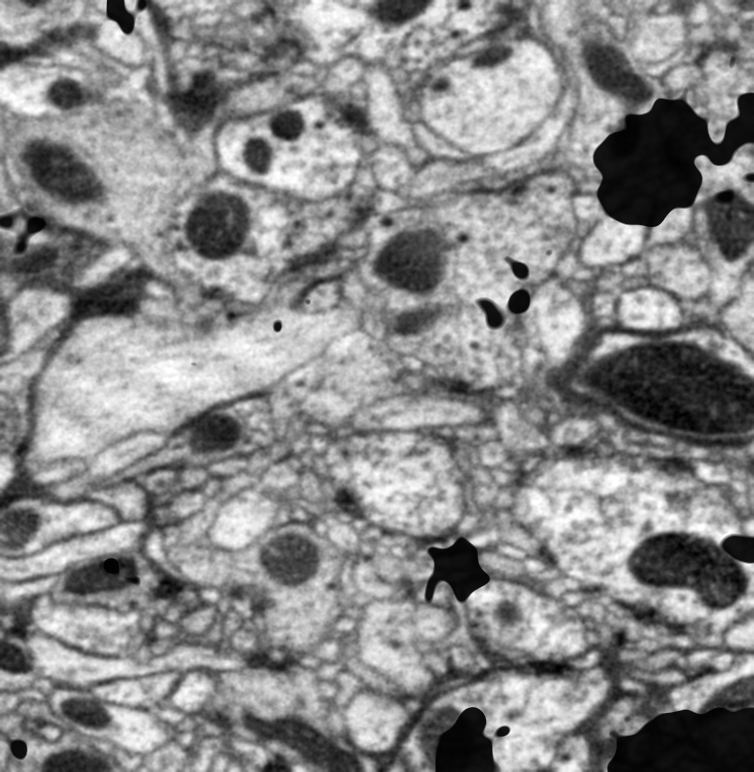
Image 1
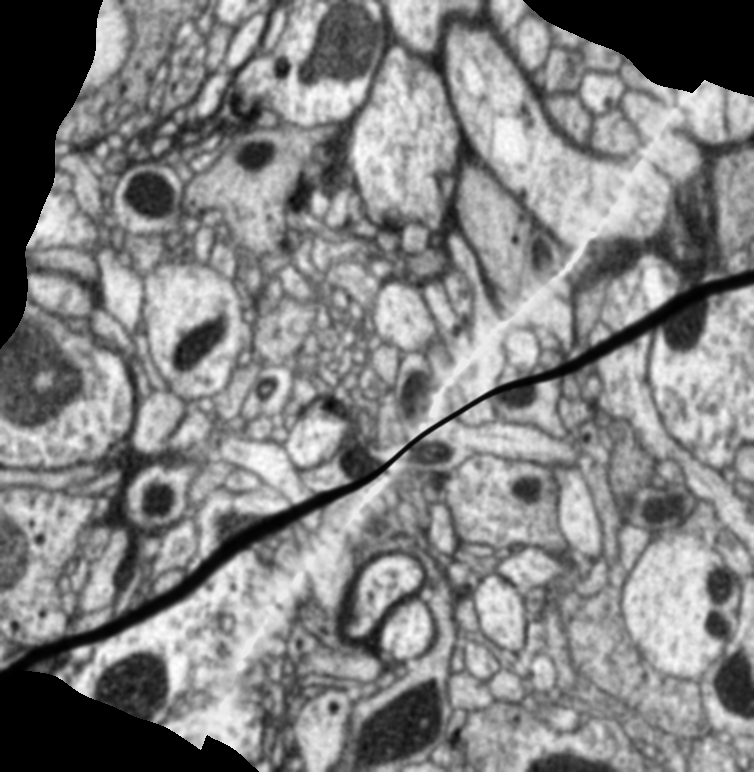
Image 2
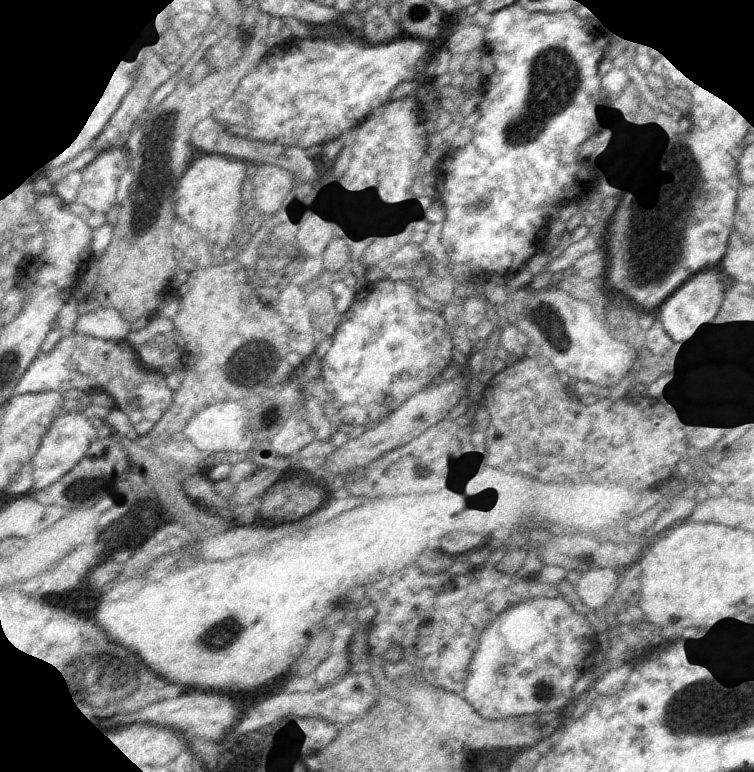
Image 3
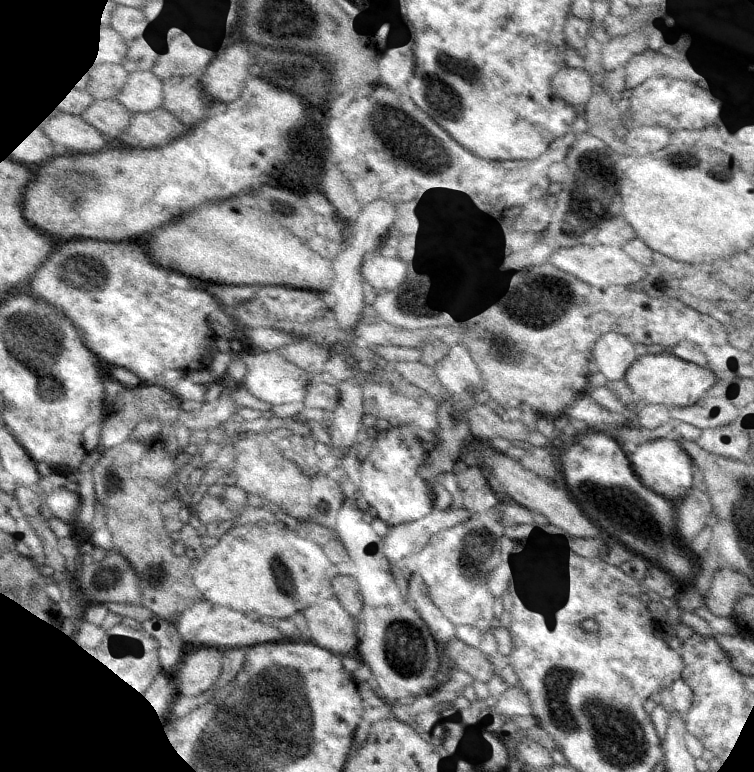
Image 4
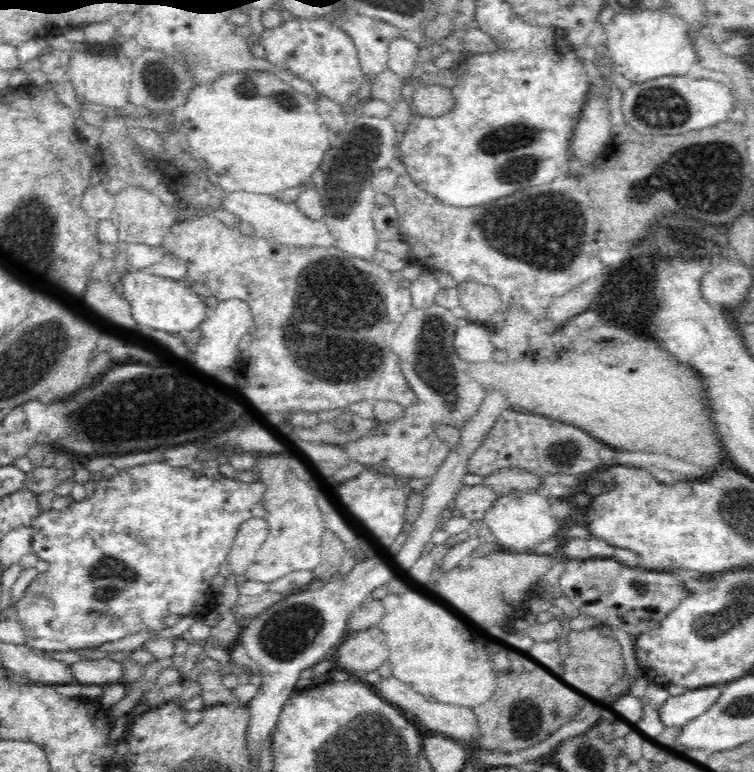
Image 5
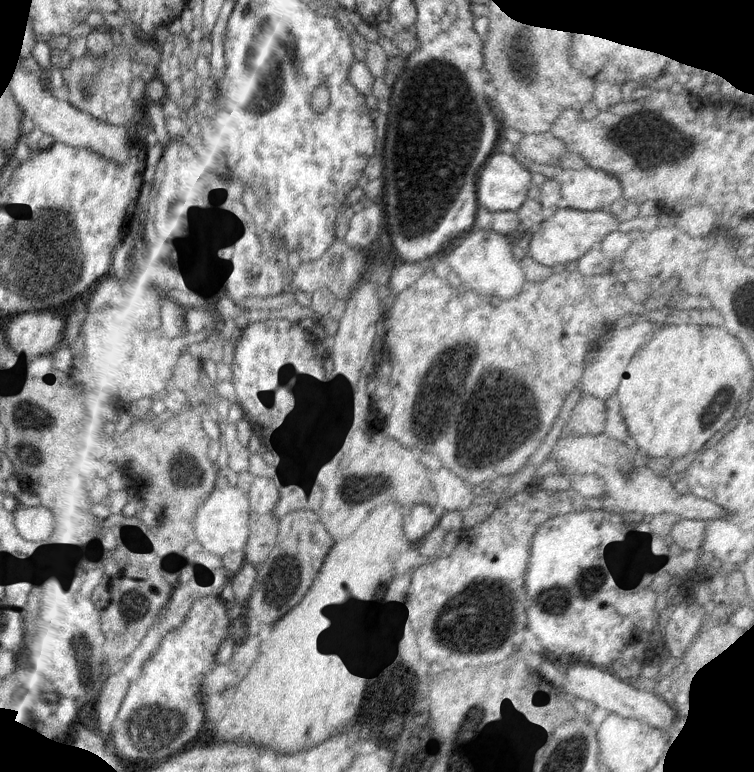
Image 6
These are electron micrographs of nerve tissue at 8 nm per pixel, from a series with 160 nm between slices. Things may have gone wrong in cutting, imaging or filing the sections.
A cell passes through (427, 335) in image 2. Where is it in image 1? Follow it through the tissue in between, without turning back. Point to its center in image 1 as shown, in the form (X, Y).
(244, 518)

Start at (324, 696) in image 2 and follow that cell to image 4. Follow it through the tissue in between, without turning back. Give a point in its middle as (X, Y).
(726, 586)

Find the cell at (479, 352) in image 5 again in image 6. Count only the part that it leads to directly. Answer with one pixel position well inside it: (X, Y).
(418, 522)

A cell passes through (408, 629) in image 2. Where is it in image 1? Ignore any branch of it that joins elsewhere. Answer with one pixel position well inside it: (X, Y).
(648, 311)

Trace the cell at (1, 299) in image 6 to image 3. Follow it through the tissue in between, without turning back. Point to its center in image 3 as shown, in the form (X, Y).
(302, 91)

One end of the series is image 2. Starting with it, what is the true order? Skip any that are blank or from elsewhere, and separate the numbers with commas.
2, 4, 5, 6, 1, 3

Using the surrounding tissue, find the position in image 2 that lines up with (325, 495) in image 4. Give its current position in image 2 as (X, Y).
(285, 375)

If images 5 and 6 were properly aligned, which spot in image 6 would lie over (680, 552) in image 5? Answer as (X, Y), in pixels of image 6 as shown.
(158, 647)

